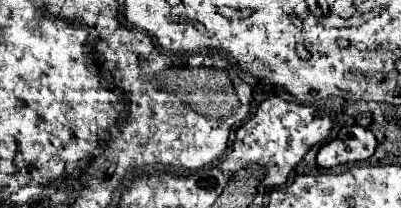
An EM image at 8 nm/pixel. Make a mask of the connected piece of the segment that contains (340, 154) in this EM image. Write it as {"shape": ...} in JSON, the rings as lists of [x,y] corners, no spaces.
{"shape":[[[345,126],[339,136],[321,146],[317,154],[317,164],[323,168],[333,168],[347,162],[367,160],[375,152],[377,140],[371,130],[363,126]]]}

